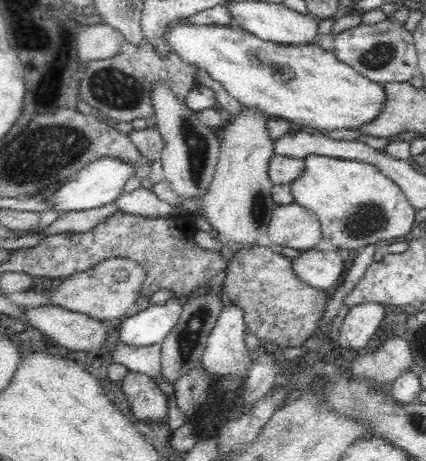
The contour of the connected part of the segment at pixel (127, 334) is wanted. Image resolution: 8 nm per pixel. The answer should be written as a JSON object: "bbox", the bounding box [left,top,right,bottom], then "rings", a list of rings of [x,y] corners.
{"bbox":[119,301,182,348],"rings":[[[170,301],[166,305],[150,305],[148,309],[138,311],[136,315],[132,315],[128,319],[125,317],[121,319],[119,337],[130,348],[144,348],[155,344],[162,344],[163,339],[166,339],[166,335],[176,327],[180,313],[182,313],[182,305],[180,302]]]}

